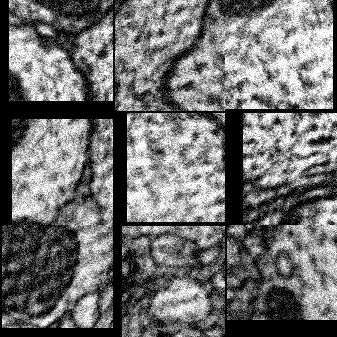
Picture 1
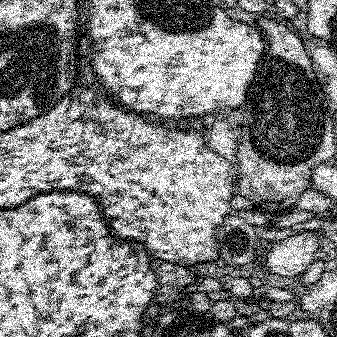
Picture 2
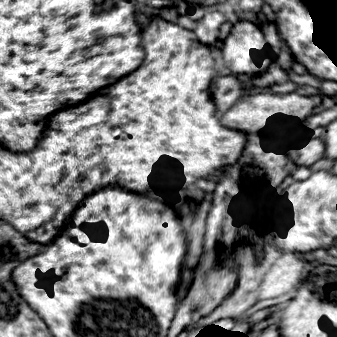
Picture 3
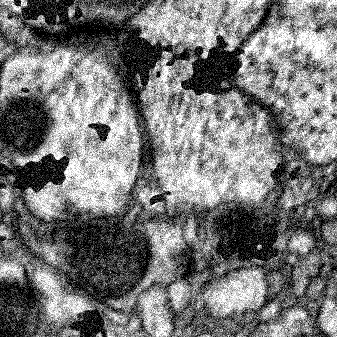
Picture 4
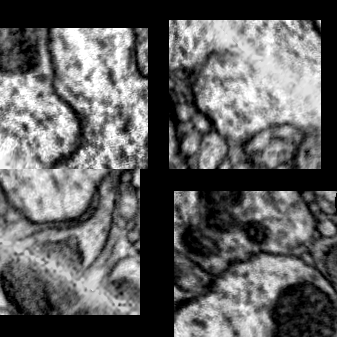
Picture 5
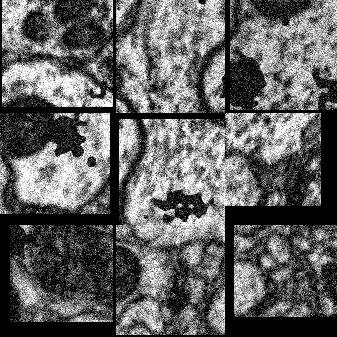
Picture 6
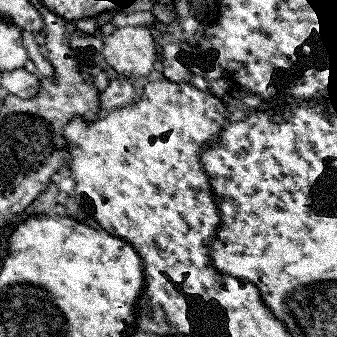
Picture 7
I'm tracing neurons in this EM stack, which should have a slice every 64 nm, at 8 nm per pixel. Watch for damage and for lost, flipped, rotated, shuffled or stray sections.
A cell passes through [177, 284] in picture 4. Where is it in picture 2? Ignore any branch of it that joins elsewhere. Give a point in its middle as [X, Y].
[314, 202]

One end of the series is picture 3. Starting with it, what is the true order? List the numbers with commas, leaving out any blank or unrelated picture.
3, 7, 5, 6, 1, 2, 4

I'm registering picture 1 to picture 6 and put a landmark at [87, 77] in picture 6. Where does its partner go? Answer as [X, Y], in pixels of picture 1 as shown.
[67, 50]

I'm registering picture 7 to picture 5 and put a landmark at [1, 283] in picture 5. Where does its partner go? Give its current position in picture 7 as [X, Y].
[53, 125]

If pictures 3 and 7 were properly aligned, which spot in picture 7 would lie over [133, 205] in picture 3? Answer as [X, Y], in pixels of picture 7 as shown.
[101, 243]

